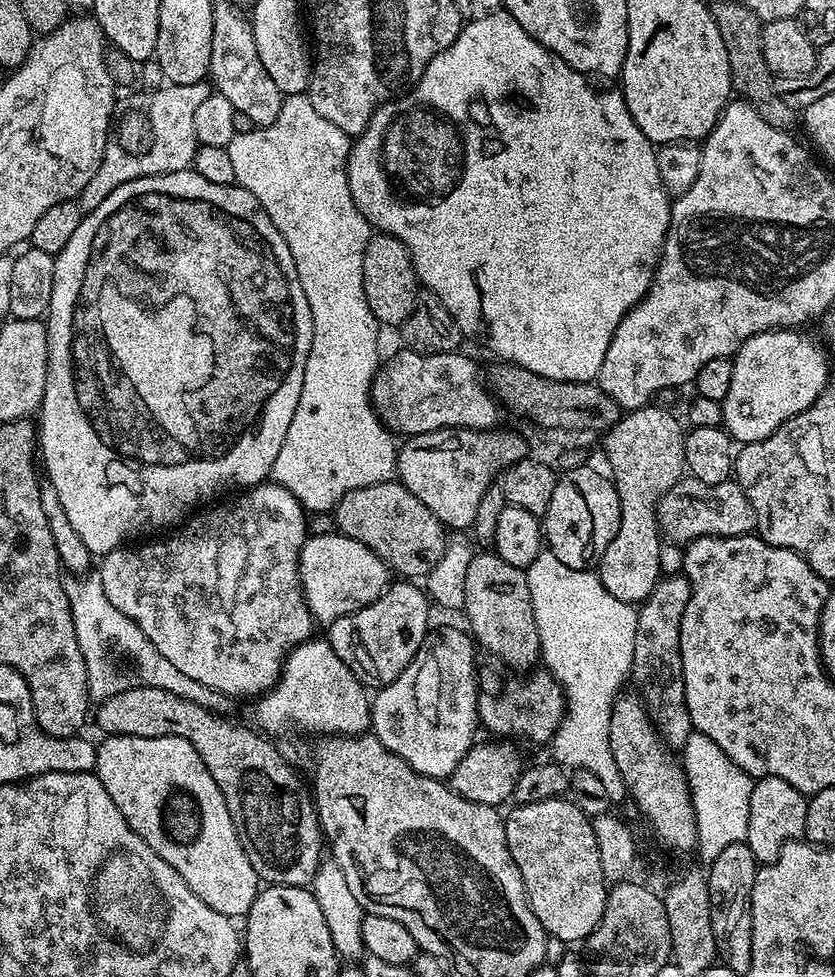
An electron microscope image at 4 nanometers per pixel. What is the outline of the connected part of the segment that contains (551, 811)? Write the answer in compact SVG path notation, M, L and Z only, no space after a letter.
M568 798L543 800L533 804L516 804L513 809L512 813L504 816L506 846L510 846L510 854L522 874L528 905L534 910L534 918L542 922L545 933L553 941L587 941L588 935L598 926L602 918L602 910L606 906L609 890L609 885L602 874L598 842L594 838L590 817Z

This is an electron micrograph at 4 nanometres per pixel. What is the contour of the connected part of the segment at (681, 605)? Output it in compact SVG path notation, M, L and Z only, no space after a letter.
M664 574L652 592L639 605L636 617L638 626L634 634L634 658L631 679L641 688L642 699L652 714L652 723L673 750L683 749L694 731L690 722L690 710L686 710L686 690L682 678L682 646L680 623L686 614L686 602L690 602L692 584L683 574Z

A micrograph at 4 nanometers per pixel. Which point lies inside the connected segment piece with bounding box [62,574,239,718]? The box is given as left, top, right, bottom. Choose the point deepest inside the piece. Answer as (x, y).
(102, 630)

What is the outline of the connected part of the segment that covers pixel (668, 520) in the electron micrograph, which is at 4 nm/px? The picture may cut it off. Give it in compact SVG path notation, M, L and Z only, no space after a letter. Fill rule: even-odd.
M691 478L680 479L661 498L657 506L657 522L661 533L677 546L686 546L703 536L745 536L756 529L752 503L733 479L714 487Z

